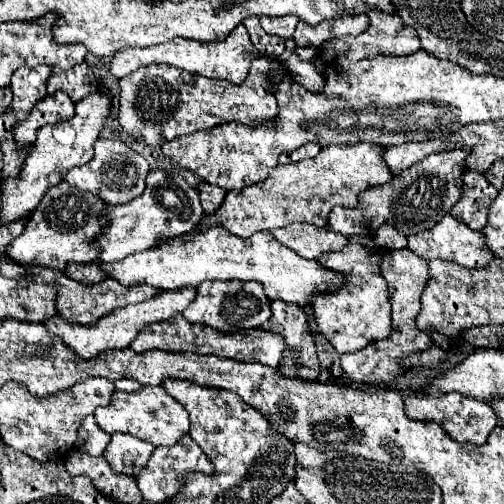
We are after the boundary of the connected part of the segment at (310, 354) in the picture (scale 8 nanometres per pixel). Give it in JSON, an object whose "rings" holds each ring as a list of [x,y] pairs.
{"rings":[[[272,301],[270,307],[272,307],[272,317],[268,319],[268,323],[262,325],[262,329],[282,333],[286,343],[288,343],[288,349],[284,351],[284,357],[282,357],[282,363],[280,363],[278,369],[286,377],[302,377],[302,379],[308,379],[308,381],[316,381],[316,377],[320,373],[320,361],[318,361],[318,355],[316,355],[316,343],[314,343],[314,335],[310,331],[306,311],[300,305],[288,305],[284,301]]]}

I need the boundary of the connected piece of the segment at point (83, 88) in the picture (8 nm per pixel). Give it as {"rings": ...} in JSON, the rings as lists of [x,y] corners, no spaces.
{"rings":[[[80,63],[68,71],[54,71],[54,75],[48,79],[48,95],[54,95],[56,91],[64,91],[70,95],[74,103],[84,99],[86,95],[96,93],[98,89],[100,83],[96,81],[88,63]]]}

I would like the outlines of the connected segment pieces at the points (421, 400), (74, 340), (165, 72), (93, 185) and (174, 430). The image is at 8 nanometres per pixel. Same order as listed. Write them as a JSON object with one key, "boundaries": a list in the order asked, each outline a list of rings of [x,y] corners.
{"boundaries":[[[[446,393],[442,397],[426,397],[426,395],[408,395],[406,397],[406,415],[416,421],[434,421],[438,423],[456,443],[476,443],[476,447],[488,441],[488,435],[496,427],[496,415],[492,407],[484,401],[464,397],[460,393]]],[[[184,287],[184,289],[176,289],[176,291],[162,291],[154,299],[122,307],[120,311],[112,311],[112,315],[106,315],[104,319],[98,319],[96,323],[92,323],[88,327],[82,327],[80,323],[68,323],[66,319],[60,319],[58,315],[52,317],[52,319],[46,319],[42,325],[46,327],[46,331],[50,335],[56,335],[60,341],[64,341],[64,345],[70,347],[80,359],[92,359],[92,357],[104,353],[106,349],[130,347],[132,339],[136,339],[138,331],[142,331],[144,325],[154,323],[154,321],[164,321],[164,319],[170,319],[176,313],[182,313],[192,303],[194,297],[196,297],[194,287]]],[[[260,55],[252,61],[252,71],[248,73],[248,79],[242,85],[234,85],[228,81],[208,79],[202,75],[194,75],[188,71],[180,71],[170,65],[148,65],[140,67],[138,71],[126,75],[120,79],[120,109],[118,109],[118,123],[122,129],[142,143],[150,147],[160,147],[164,141],[170,141],[180,135],[190,135],[194,131],[212,129],[216,125],[228,123],[228,121],[240,121],[244,125],[260,125],[270,123],[278,115],[278,103],[276,103],[276,83],[278,75],[288,77],[288,71],[280,65],[278,59],[270,59],[266,55]]],[[[98,139],[92,161],[88,161],[88,165],[70,169],[64,175],[64,181],[72,187],[78,187],[80,191],[88,191],[88,193],[98,195],[106,203],[122,205],[122,203],[128,203],[134,197],[138,197],[144,191],[144,179],[146,179],[148,171],[150,171],[148,161],[140,153],[132,151],[126,143]]],[[[142,387],[140,391],[134,393],[124,393],[124,391],[114,391],[112,401],[108,407],[98,407],[94,411],[96,423],[106,431],[106,433],[130,433],[142,441],[152,443],[154,447],[172,446],[182,435],[188,433],[190,421],[188,421],[188,411],[176,399],[172,399],[164,387]]]]}

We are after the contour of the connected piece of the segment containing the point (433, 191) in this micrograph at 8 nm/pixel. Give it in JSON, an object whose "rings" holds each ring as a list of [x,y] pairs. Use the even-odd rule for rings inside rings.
{"rings":[[[454,149],[424,157],[408,171],[396,175],[390,183],[362,191],[358,197],[358,207],[354,209],[334,207],[328,215],[328,227],[344,237],[370,235],[370,231],[374,233],[384,223],[394,225],[402,235],[416,235],[420,231],[426,231],[428,227],[434,225],[434,221],[438,221],[438,217],[448,213],[452,205],[458,201],[462,193],[460,177],[466,171],[464,167],[466,155],[468,155],[466,149]]]}

